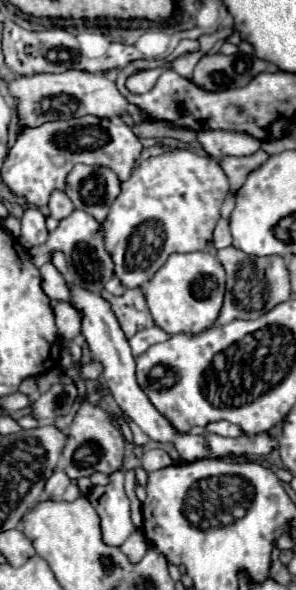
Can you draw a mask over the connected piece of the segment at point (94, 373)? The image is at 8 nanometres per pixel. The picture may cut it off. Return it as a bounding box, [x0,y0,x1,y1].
[79,358,103,380]

